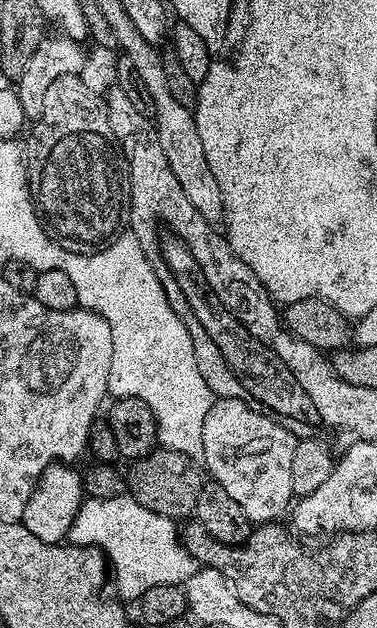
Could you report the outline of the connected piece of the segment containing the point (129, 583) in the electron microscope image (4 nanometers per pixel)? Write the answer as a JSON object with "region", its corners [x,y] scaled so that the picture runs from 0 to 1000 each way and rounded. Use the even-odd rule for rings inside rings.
{"region":[[[337,785],[286,795],[223,793],[178,858],[204,871],[265,873],[300,911],[300,935],[305,928],[308,938],[316,939],[313,952],[326,957],[340,957],[337,954],[366,957],[385,944],[385,938],[406,938],[406,932],[493,930],[496,920],[523,908],[517,889],[485,871],[480,846],[467,828],[385,811],[385,804],[374,804]]]}

